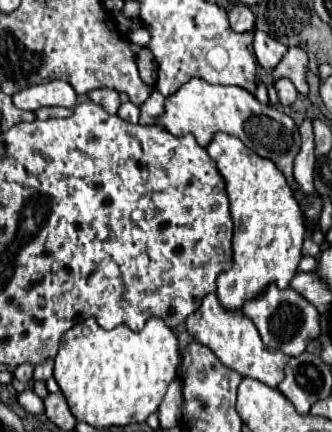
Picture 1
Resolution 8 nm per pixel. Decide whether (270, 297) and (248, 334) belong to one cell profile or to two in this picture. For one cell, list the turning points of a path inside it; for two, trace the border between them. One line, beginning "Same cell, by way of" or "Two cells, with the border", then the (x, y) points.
Two cells, with the border (241, 310), (256, 325), (262, 341), (270, 349), (283, 351), (290, 357)

